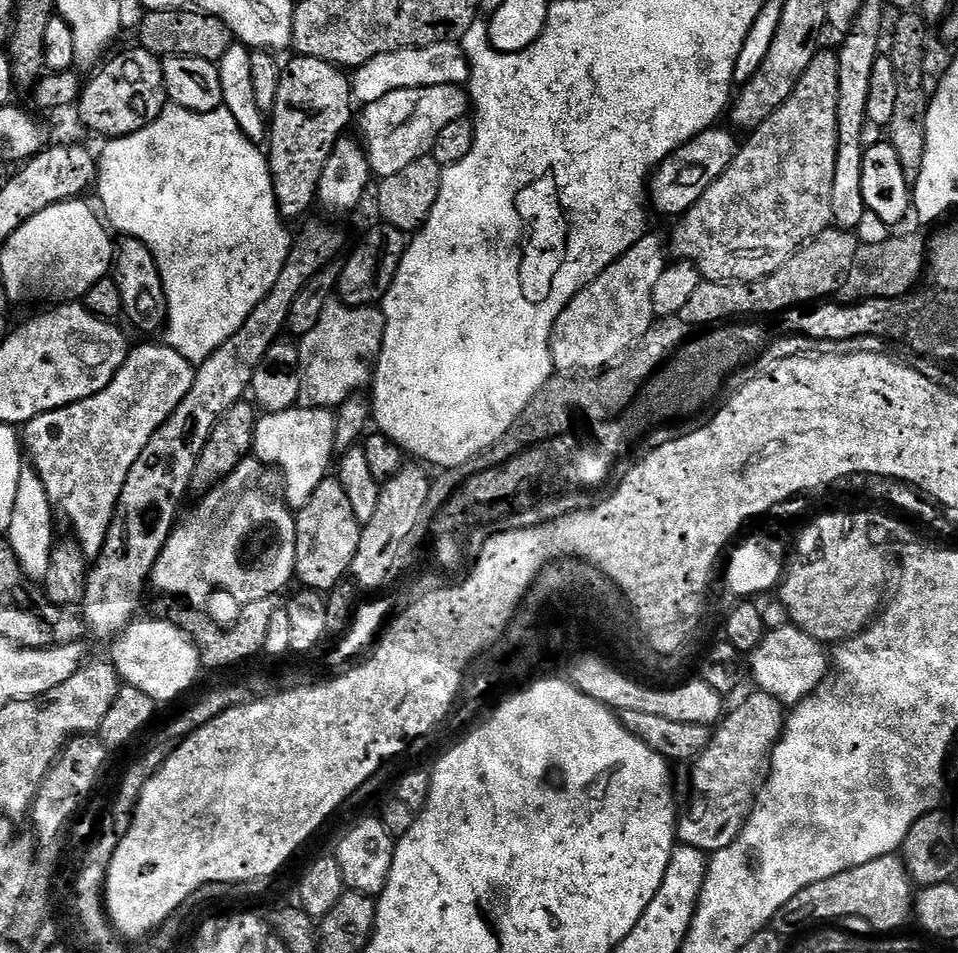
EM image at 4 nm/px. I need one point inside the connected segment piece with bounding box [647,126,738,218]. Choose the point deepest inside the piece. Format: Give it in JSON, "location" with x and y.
{"location":[674,188]}

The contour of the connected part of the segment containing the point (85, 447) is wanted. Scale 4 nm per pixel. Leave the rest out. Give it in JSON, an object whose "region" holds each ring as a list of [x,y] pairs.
{"region":[[[163,343],[144,344],[141,348],[133,347],[129,351],[124,365],[118,370],[116,377],[98,394],[86,398],[82,402],[74,402],[65,408],[50,410],[46,414],[38,414],[29,424],[22,428],[22,448],[34,465],[36,473],[42,478],[42,486],[46,486],[46,494],[53,509],[68,519],[72,527],[71,534],[88,558],[99,556],[106,534],[112,525],[116,513],[116,503],[122,494],[122,486],[126,482],[126,474],[130,466],[146,450],[146,442],[174,414],[178,402],[186,398],[190,386],[196,377],[196,368],[182,354]]]}

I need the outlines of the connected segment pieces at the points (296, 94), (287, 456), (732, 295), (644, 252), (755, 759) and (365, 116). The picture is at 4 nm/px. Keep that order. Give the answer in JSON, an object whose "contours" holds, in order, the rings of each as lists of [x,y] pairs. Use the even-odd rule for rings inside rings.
{"contours":[[[[293,55],[291,59],[280,73],[278,98],[270,113],[270,135],[266,140],[276,205],[288,222],[302,219],[312,204],[314,208],[318,182],[322,170],[326,170],[326,158],[330,158],[340,137],[349,131],[348,123],[354,120],[352,86],[349,77],[337,65],[313,56]]],[[[297,406],[281,412],[270,412],[261,415],[256,422],[254,434],[255,459],[270,464],[280,473],[284,481],[283,497],[288,507],[298,510],[310,502],[310,494],[329,475],[328,467],[333,467],[336,443],[335,411],[327,408],[305,408]],[[333,456],[333,460],[332,460]]],[[[830,226],[822,234],[809,240],[799,248],[774,274],[761,280],[743,282],[717,282],[704,280],[693,296],[682,306],[679,317],[689,326],[716,326],[733,318],[764,318],[767,312],[784,312],[795,304],[808,304],[823,296],[835,297],[854,266],[854,254],[861,242],[856,232],[843,232],[841,228]]],[[[646,234],[633,248],[626,250],[619,258],[607,268],[594,282],[590,282],[579,292],[574,299],[562,310],[552,328],[550,338],[550,354],[552,367],[560,374],[596,374],[599,368],[612,364],[620,355],[639,343],[640,339],[650,330],[654,323],[652,314],[652,299],[654,286],[658,278],[662,278],[666,267],[664,252],[660,249],[660,240],[652,234]]],[[[752,690],[730,712],[715,725],[706,750],[691,765],[692,792],[696,797],[692,809],[679,817],[676,826],[679,843],[694,846],[705,854],[726,850],[744,829],[752,805],[772,769],[772,751],[780,740],[786,719],[785,705],[759,690]]],[[[447,84],[446,86],[426,86],[425,88],[407,88],[406,90],[394,90],[390,94],[386,94],[386,98],[378,98],[378,102],[373,104],[363,105],[361,114],[358,116],[358,124],[360,120],[360,132],[359,135],[362,137],[362,143],[364,146],[365,152],[368,154],[368,161],[372,167],[373,173],[377,177],[383,178],[389,176],[390,174],[398,174],[398,170],[406,170],[406,166],[410,166],[414,161],[420,160],[423,156],[429,155],[434,146],[434,142],[438,138],[438,134],[442,134],[443,128],[445,126],[450,126],[450,122],[458,122],[459,120],[465,119],[470,112],[470,96],[467,91],[459,84]]]]}

